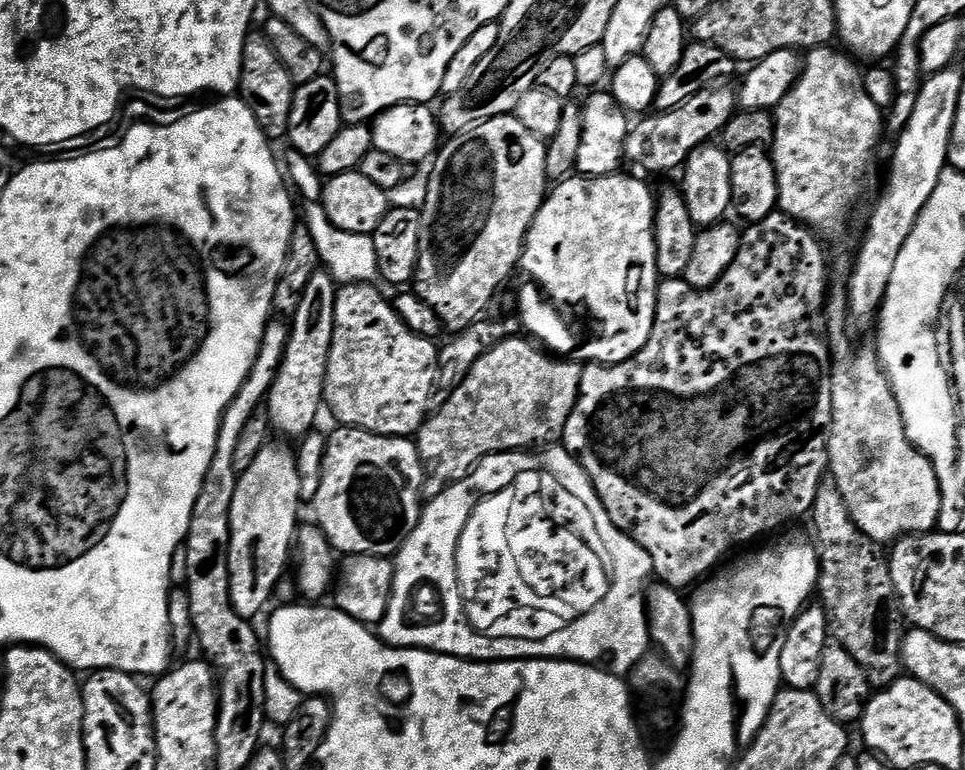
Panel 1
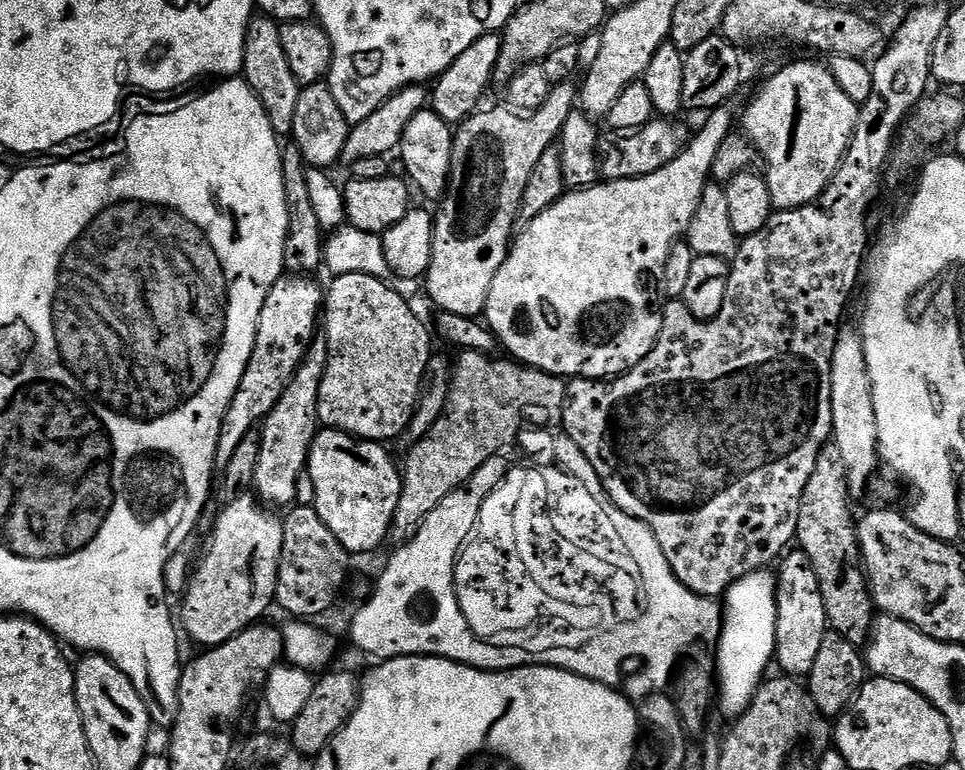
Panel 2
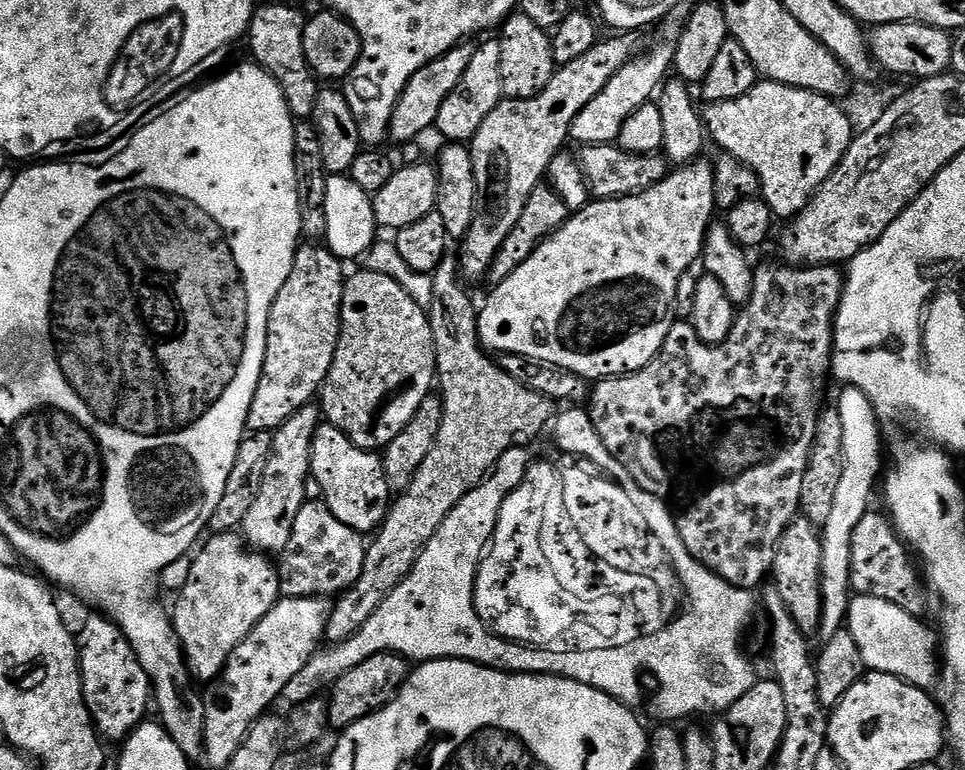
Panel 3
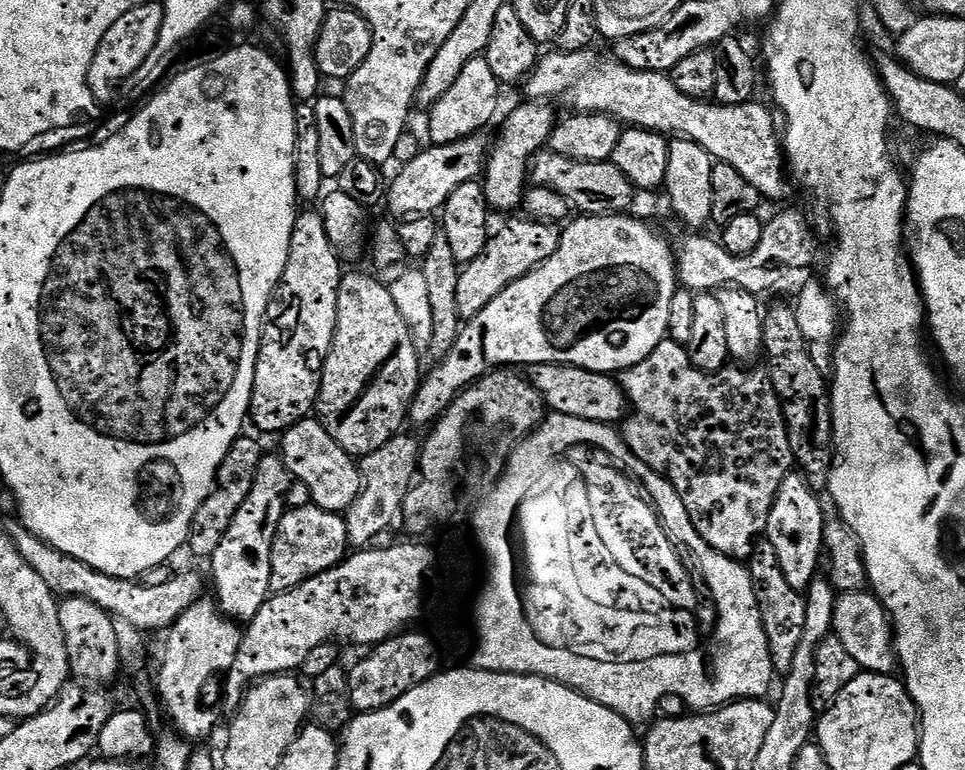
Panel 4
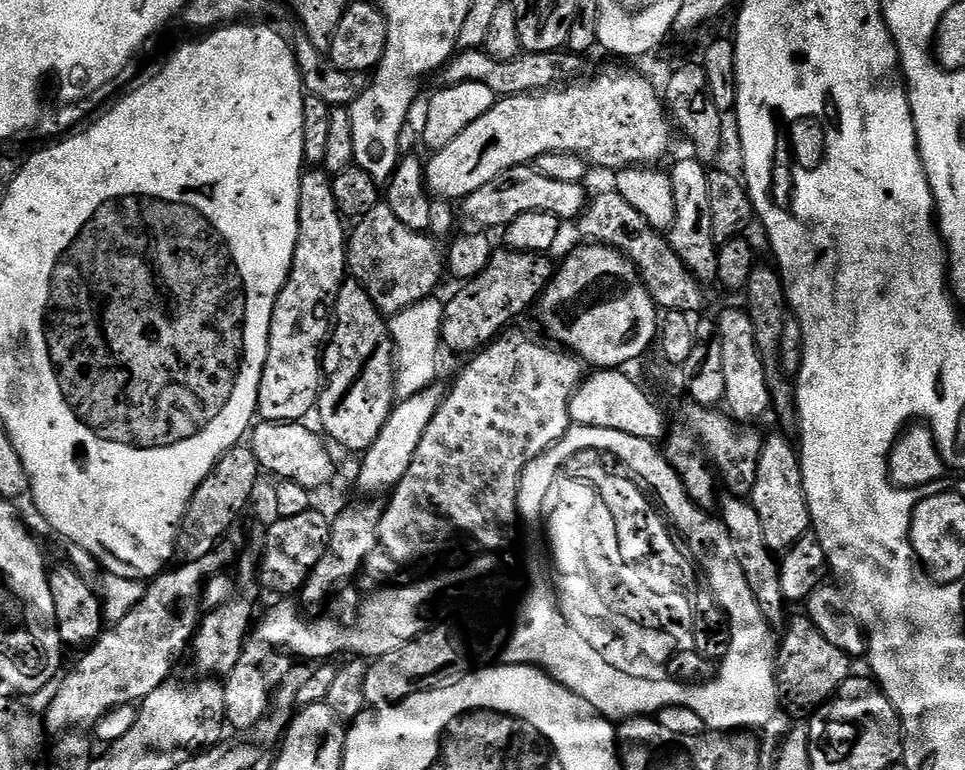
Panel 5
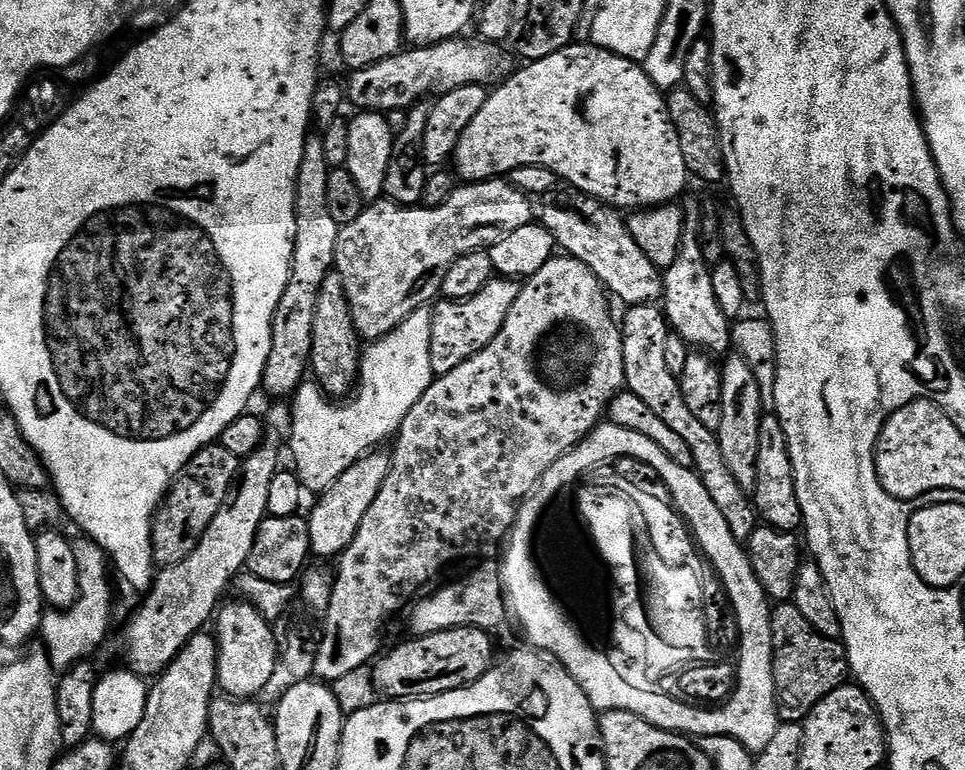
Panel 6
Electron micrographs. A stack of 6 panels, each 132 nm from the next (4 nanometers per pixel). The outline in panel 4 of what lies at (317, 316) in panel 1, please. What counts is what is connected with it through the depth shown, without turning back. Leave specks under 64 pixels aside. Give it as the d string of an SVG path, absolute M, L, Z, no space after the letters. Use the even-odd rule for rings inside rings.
M265 454L262 462L258 462L258 474L254 474L254 487L250 489L250 498L242 502L242 510L234 514L230 530L226 530L218 550L214 550L210 557L210 580L211 583L212 580L216 583L214 599L220 605L221 612L237 622L250 622L270 598L274 538L288 508L288 491L292 481L283 455Z

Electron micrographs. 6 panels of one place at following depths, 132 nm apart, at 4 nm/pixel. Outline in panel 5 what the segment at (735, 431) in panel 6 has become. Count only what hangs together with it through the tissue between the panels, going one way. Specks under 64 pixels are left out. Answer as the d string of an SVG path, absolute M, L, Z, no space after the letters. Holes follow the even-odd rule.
M743 307L728 308L721 314L720 320L715 321L716 335L720 338L722 346L722 375L726 377L726 394L724 395L723 407L729 416L742 424L751 425L759 416L770 412L772 392L768 389L770 372L764 369L765 357L760 354L760 347L756 341L756 327Z

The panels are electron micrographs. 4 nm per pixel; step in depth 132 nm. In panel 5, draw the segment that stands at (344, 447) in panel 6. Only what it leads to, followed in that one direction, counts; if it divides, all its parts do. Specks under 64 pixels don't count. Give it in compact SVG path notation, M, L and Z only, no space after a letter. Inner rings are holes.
M436 298L420 300L396 313L390 320L392 347L396 353L396 395L413 396L437 383L436 355L442 352L440 327L444 317L444 304Z

